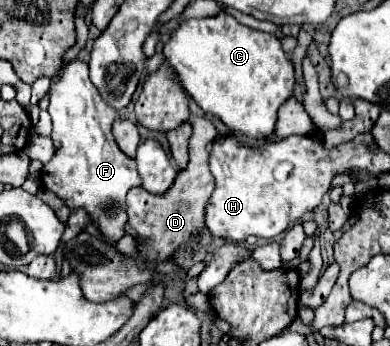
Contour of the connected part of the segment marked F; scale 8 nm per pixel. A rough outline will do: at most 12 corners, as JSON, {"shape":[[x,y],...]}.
{"shape":[[81,57],[49,89],[45,189],[83,207],[105,241],[125,233],[135,159]]}

